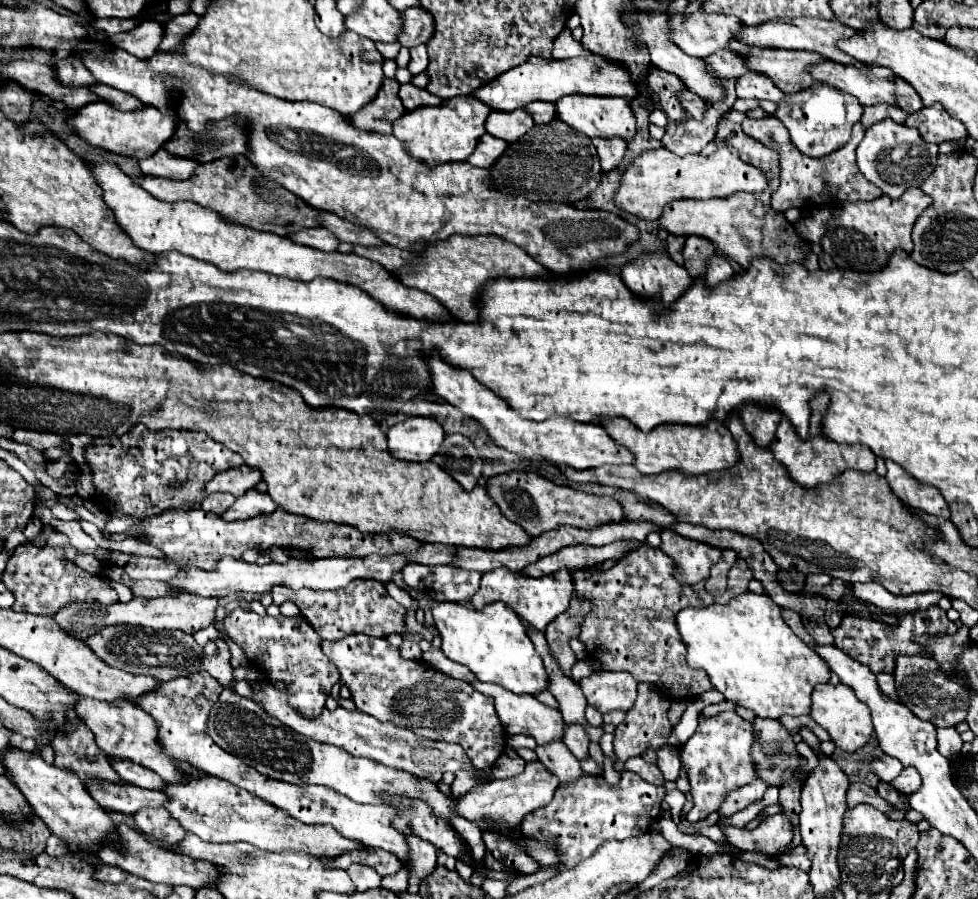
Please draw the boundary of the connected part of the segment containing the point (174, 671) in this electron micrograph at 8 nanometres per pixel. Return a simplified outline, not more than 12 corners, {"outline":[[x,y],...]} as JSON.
{"outline":[[107,626],[85,640],[113,668],[157,680],[207,670],[233,688],[229,646],[191,634]]}

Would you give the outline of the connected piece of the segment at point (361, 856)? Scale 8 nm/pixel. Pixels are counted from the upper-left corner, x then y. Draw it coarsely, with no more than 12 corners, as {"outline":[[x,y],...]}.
{"outline":[[363,848],[347,852],[337,860],[317,856],[327,868],[347,870],[351,864],[373,866],[387,876],[401,868],[395,854],[381,848]]}

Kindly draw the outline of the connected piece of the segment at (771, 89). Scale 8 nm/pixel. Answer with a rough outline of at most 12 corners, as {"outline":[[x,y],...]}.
{"outline":[[763,74],[737,80],[737,98],[781,102],[783,92]]}

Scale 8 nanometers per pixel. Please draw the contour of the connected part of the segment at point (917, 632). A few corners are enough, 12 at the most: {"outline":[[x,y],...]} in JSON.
{"outline":[[939,606],[891,612],[899,624],[845,614],[835,646],[895,676],[895,656],[923,656],[913,638],[955,632]]}

